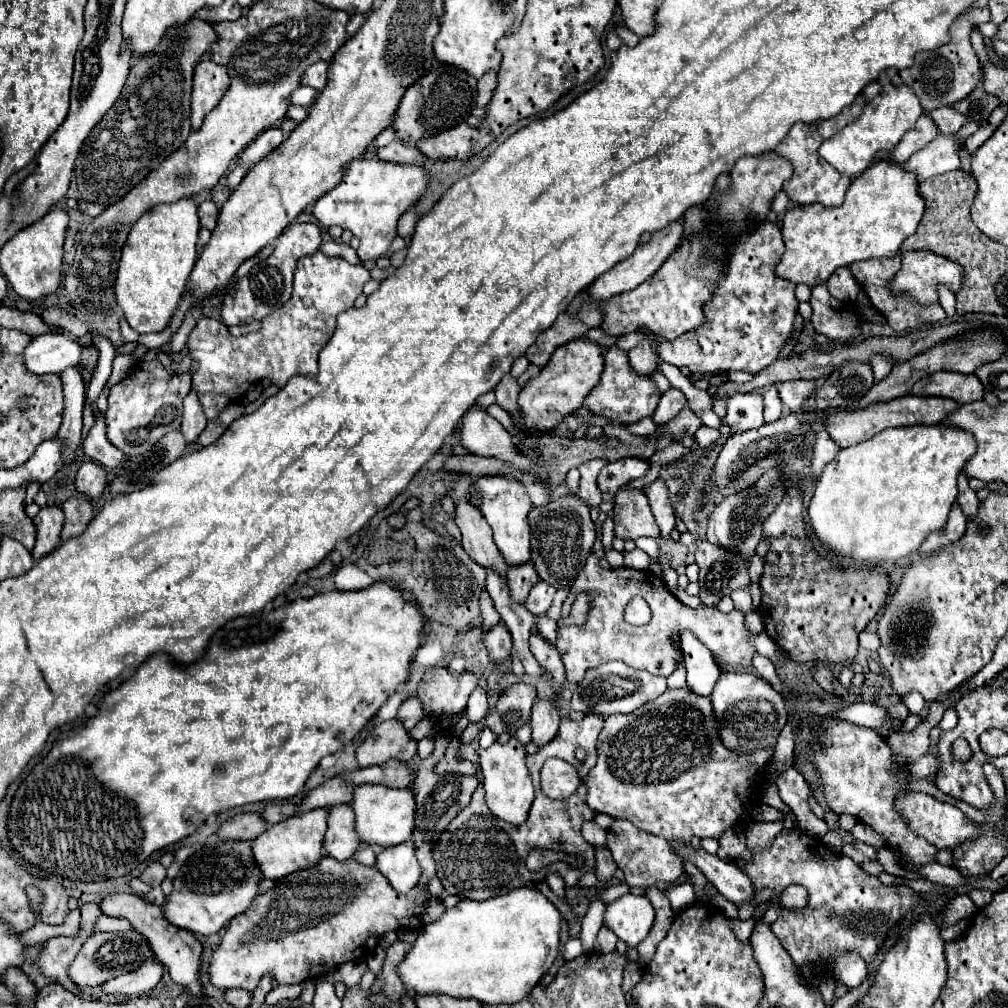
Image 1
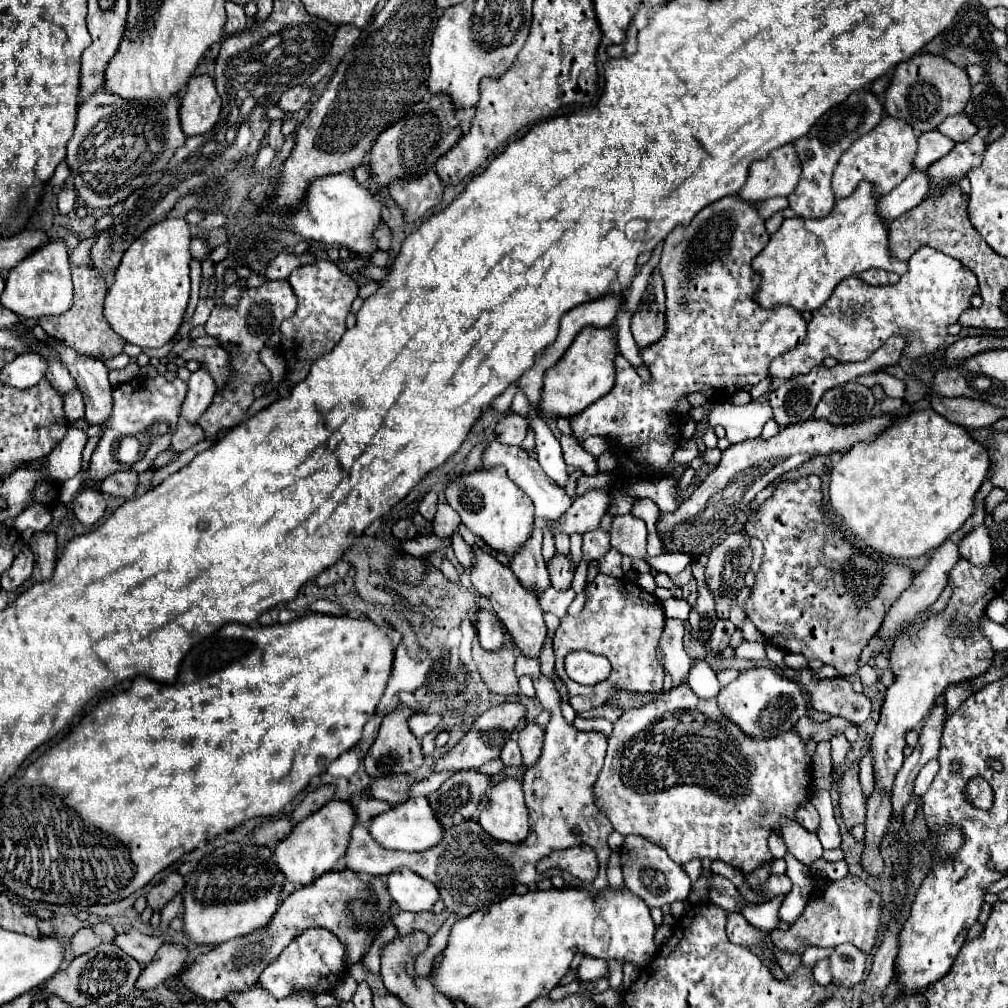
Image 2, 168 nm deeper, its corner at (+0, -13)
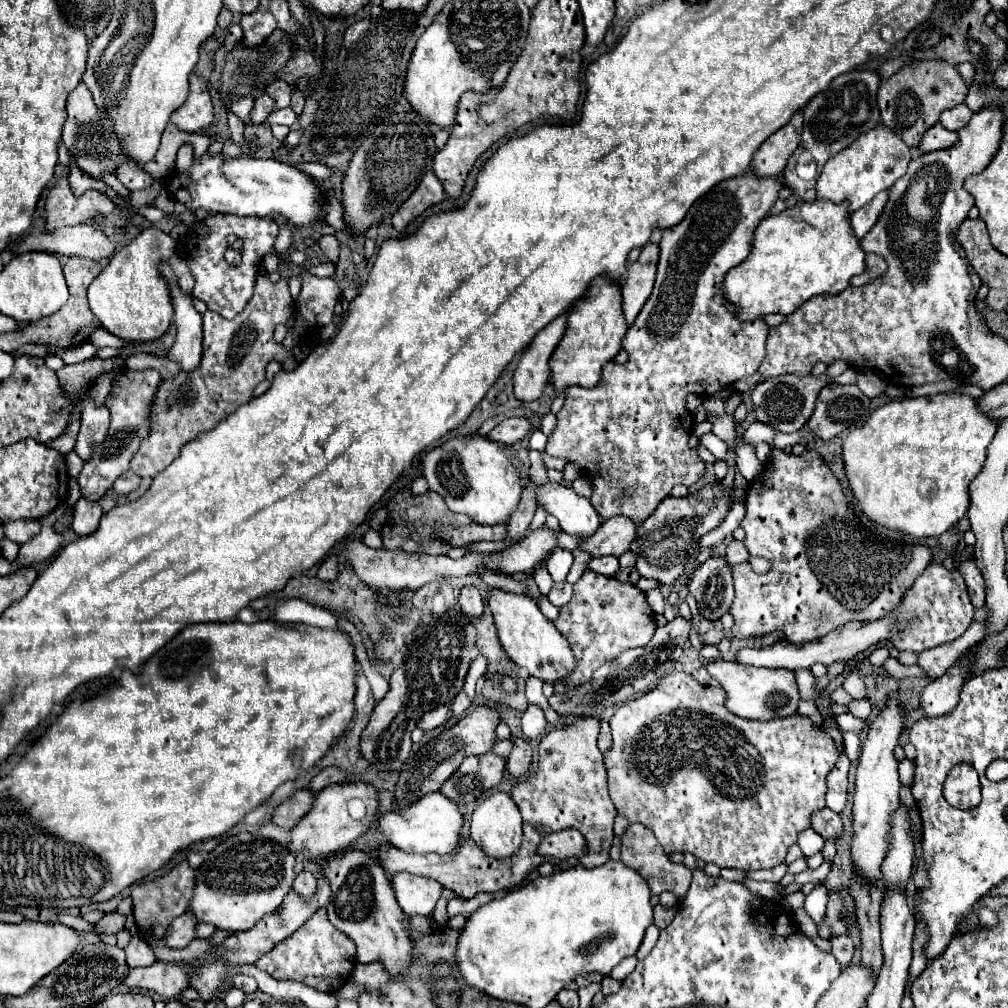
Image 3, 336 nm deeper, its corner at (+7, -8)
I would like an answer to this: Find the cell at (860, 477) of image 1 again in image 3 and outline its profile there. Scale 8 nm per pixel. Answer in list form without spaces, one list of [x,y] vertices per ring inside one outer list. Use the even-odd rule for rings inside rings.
[[[961,394],[905,398],[877,408],[861,428],[843,442],[843,468],[857,508],[877,526],[915,538],[941,536],[953,528],[969,508],[969,484],[985,464],[987,446],[997,432],[997,420],[977,410],[977,400]]]

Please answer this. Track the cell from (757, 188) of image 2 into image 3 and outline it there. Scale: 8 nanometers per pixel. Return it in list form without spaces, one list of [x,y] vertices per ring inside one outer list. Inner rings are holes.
[[[797,112],[787,126],[779,128],[779,132],[771,134],[761,144],[761,148],[755,152],[755,156],[751,160],[751,170],[759,178],[773,178],[785,170],[787,160],[799,146],[801,126],[803,126],[803,116],[801,116],[801,112]]]

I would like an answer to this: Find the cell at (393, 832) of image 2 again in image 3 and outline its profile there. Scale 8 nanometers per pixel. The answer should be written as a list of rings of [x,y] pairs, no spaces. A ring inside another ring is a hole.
[[[439,792],[421,796],[415,804],[411,804],[405,810],[391,810],[385,812],[379,818],[379,832],[393,844],[395,848],[403,852],[413,852],[413,854],[447,854],[457,846],[459,840],[459,830],[463,824],[463,814],[459,812],[459,806],[453,804],[449,798],[445,798]]]

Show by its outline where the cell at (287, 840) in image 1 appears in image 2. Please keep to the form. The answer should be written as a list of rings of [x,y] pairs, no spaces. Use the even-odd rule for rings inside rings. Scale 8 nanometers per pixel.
[[[332,799],[322,809],[306,817],[296,825],[296,829],[290,833],[290,837],[282,839],[278,847],[274,849],[278,867],[282,869],[286,881],[308,885],[314,879],[318,879],[322,873],[330,871],[338,859],[346,853],[350,845],[350,831],[356,825],[356,811],[348,801]]]

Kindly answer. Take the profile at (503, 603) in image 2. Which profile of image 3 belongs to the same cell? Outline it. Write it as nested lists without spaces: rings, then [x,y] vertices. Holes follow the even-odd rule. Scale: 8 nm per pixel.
[[[491,588],[489,590],[489,608],[495,618],[497,636],[507,652],[507,656],[521,668],[525,668],[531,676],[543,680],[543,682],[555,682],[565,678],[575,668],[575,658],[571,654],[569,642],[561,636],[561,632],[549,622],[537,602],[533,598],[527,598],[525,594],[513,594],[507,590]]]

